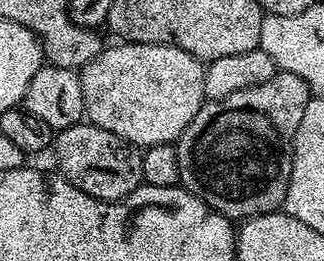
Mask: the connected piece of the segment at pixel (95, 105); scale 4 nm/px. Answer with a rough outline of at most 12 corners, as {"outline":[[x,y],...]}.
{"outline":[[107,45],[82,67],[85,121],[177,143],[207,101],[175,46]]}

